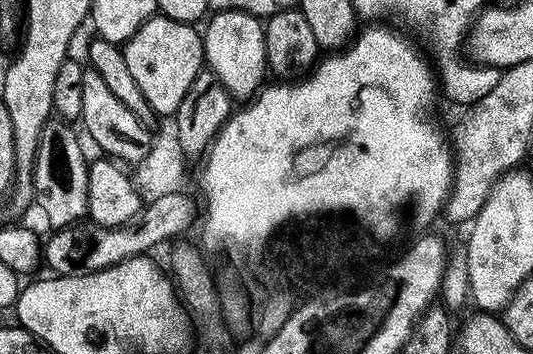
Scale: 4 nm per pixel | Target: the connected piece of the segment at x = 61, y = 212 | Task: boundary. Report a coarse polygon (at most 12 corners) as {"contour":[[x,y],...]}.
{"contour":[[74,127],[39,140],[36,205],[57,230],[89,213],[89,167]]}

